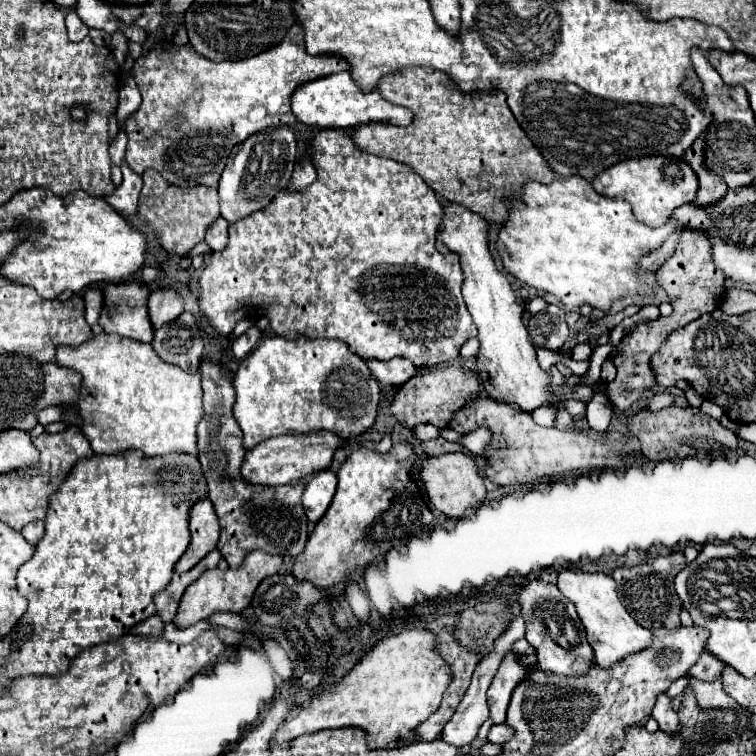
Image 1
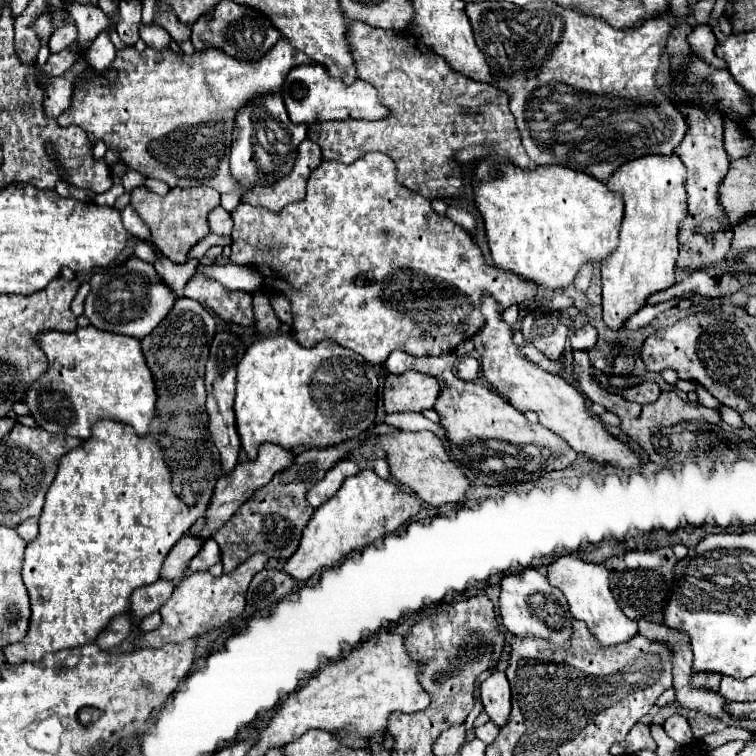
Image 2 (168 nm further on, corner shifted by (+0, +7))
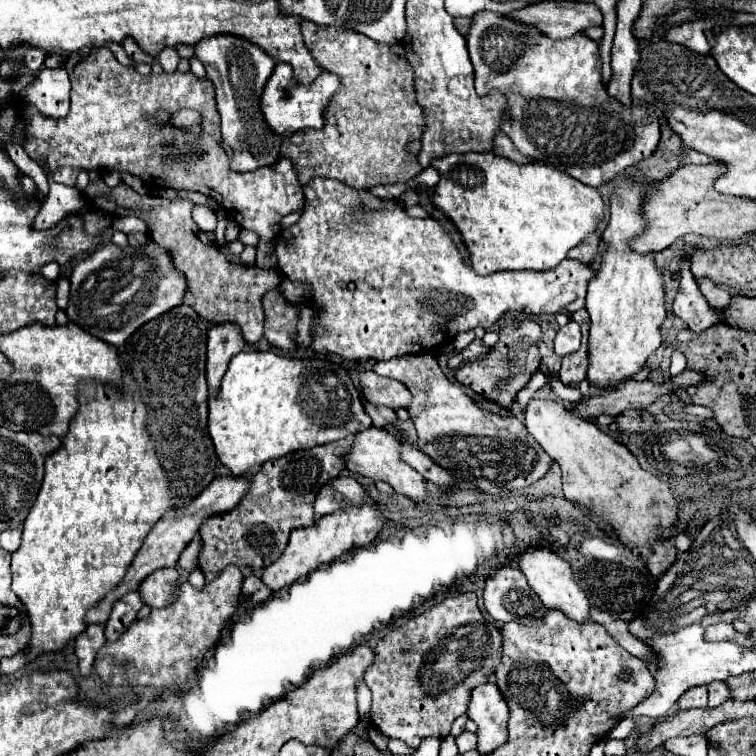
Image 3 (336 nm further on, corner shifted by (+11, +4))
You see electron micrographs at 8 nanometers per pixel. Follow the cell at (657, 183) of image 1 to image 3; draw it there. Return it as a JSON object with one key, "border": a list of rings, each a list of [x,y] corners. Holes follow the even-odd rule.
{"border":[[[629,179],[615,187],[611,197],[611,219],[603,233],[607,251],[601,269],[587,289],[587,311],[591,317],[589,367],[587,381],[595,387],[607,387],[631,379],[645,365],[647,357],[661,345],[659,327],[665,319],[661,273],[649,255],[635,253],[629,241],[645,231],[641,201],[649,183],[633,185]]]}

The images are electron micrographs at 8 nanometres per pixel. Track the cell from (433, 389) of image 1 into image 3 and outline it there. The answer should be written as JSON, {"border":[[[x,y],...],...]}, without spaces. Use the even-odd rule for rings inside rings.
{"border":[[[373,371],[361,373],[359,385],[361,385],[363,397],[373,405],[385,405],[395,409],[395,407],[407,407],[411,403],[411,393],[403,383],[395,379],[379,377]]]}

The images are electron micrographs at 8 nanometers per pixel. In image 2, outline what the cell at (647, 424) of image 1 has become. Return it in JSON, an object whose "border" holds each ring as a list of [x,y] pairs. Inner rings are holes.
{"border":[[[576,350],[576,352],[574,352],[574,376],[580,380],[580,390],[582,390],[592,402],[596,402],[596,404],[604,406],[606,410],[614,412],[614,414],[622,420],[622,424],[620,424],[622,432],[628,434],[628,438],[630,438],[632,442],[636,442],[636,444],[650,456],[652,462],[660,462],[660,454],[654,450],[654,446],[652,446],[650,440],[652,440],[652,436],[654,436],[656,432],[660,432],[664,426],[674,426],[674,424],[678,424],[678,422],[688,422],[688,420],[700,420],[700,422],[718,424],[718,422],[722,420],[718,410],[710,410],[710,408],[704,408],[704,406],[700,406],[700,404],[686,402],[686,400],[682,400],[676,392],[662,392],[660,398],[658,398],[654,404],[628,402],[626,398],[622,398],[622,396],[618,396],[618,394],[612,394],[612,392],[608,392],[608,390],[604,390],[604,388],[600,388],[600,386],[592,380],[592,376],[588,374],[590,368],[592,368],[592,364],[590,364],[588,352]]]}

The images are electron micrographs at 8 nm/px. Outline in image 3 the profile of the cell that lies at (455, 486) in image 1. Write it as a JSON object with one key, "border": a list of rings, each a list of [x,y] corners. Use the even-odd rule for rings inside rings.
{"border":[[[369,427],[355,435],[351,451],[349,451],[349,455],[345,455],[345,467],[351,473],[359,473],[373,481],[381,479],[381,481],[389,483],[395,489],[395,493],[399,493],[399,495],[405,495],[411,499],[423,499],[425,497],[425,479],[415,469],[411,469],[405,461],[401,461],[399,451],[401,451],[401,447],[399,447],[397,437],[393,437],[393,433],[389,433],[385,429]]]}

